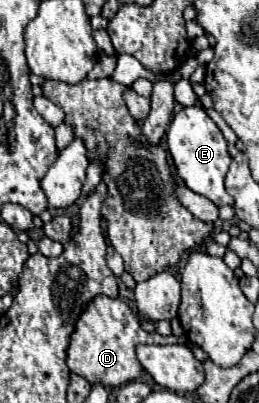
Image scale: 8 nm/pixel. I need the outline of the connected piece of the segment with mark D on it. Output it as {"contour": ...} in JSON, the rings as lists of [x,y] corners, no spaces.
{"contour":[[[97,296],[77,320],[77,330],[71,336],[67,350],[67,364],[73,374],[87,378],[91,384],[121,386],[143,374],[143,366],[135,356],[139,344],[187,344],[185,336],[161,336],[157,332],[145,332],[139,318],[121,298]]]}

